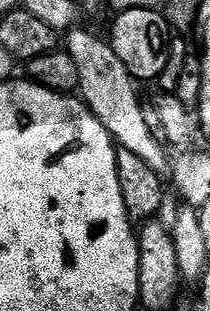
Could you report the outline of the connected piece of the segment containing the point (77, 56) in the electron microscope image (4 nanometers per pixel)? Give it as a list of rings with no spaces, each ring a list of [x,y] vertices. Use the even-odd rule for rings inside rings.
[[[75,27],[65,34],[64,47],[77,66],[77,90],[81,100],[98,117],[99,123],[107,129],[115,144],[141,158],[156,174],[165,174],[170,167],[170,157],[166,155],[167,148],[158,143],[147,128],[143,113],[144,105],[136,91],[137,84],[114,52],[111,42],[96,37],[82,27]]]

